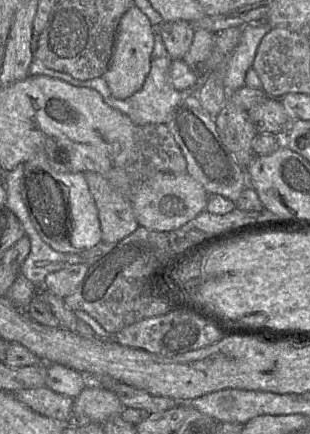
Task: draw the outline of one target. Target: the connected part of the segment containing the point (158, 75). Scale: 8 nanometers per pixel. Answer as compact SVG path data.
M155 28L150 71L142 88L139 91L127 99L116 99L113 97L104 76L84 81L84 86L77 85L77 87L91 88L96 90L108 106L128 116L128 118L137 126L147 124L165 124L175 107L184 99L184 94L174 89L170 83L170 66L171 59L162 40L162 36L157 28Z

